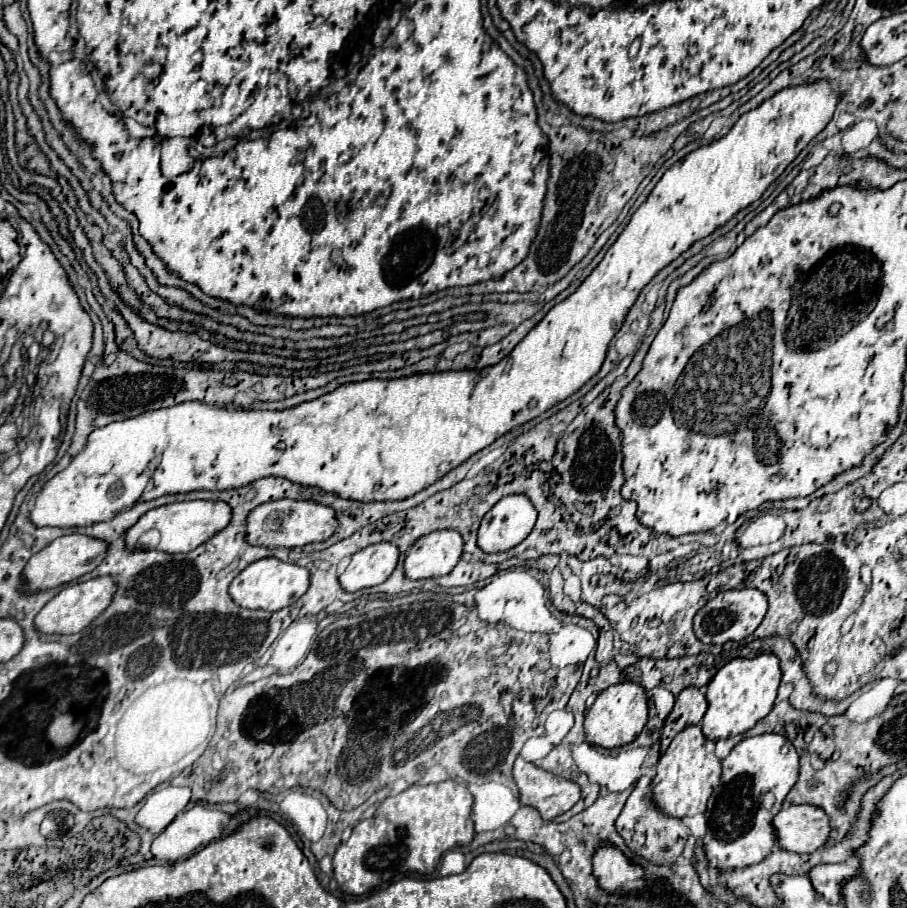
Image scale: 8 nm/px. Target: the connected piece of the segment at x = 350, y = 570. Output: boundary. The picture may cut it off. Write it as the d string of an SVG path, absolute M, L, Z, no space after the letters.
M392 542L372 544L356 552L344 574L340 574L342 588L348 592L358 592L362 588L382 584L396 568L398 554L398 546Z

